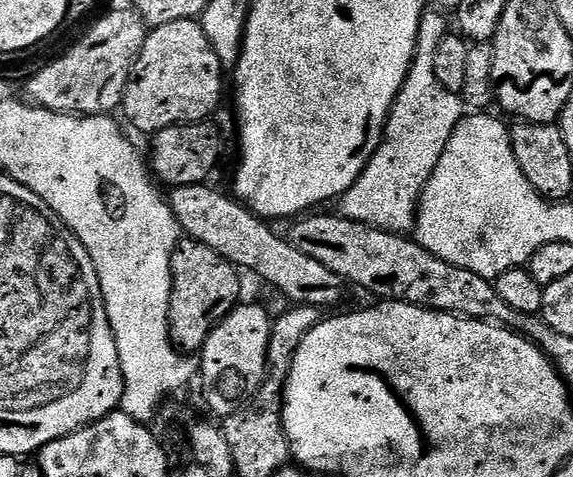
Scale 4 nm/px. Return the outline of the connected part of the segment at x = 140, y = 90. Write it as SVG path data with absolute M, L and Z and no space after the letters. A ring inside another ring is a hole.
M186 19L185 21L169 21L169 25L161 25L154 28L148 34L145 45L141 49L139 59L135 63L135 69L131 72L131 79L127 83L127 91L123 94L123 105L121 108L122 114L127 114L127 119L139 131L148 131L154 133L172 127L178 123L202 123L212 118L211 114L219 107L219 102L223 99L223 75L225 75L225 68L221 65L221 61L217 61L217 53L213 53L213 45L209 45L209 37L205 37L205 29L202 22Z

